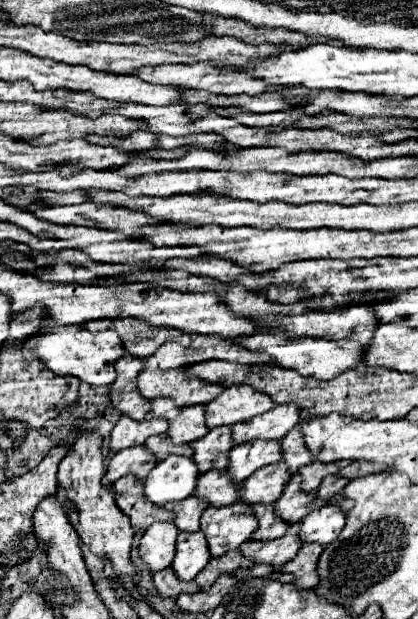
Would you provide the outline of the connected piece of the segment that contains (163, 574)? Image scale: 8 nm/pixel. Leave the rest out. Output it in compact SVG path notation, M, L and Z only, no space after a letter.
M165 568L161 572L155 572L153 574L153 582L155 582L155 588L159 590L159 594L163 598L175 598L183 592L187 594L193 594L193 592L199 592L199 584L195 580L189 580L189 582L183 582L177 578L177 574L171 570L171 568Z

